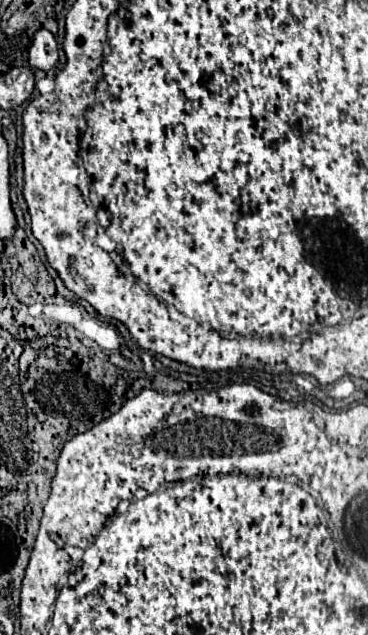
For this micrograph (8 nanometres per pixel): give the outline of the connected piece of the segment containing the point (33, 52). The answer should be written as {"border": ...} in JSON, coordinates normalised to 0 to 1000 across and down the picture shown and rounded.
{"border":[[[106,46],[79,74],[79,102],[90,102],[95,109],[133,112],[139,106],[155,102],[155,96],[160,96],[160,83],[144,52],[128,46]]]}

